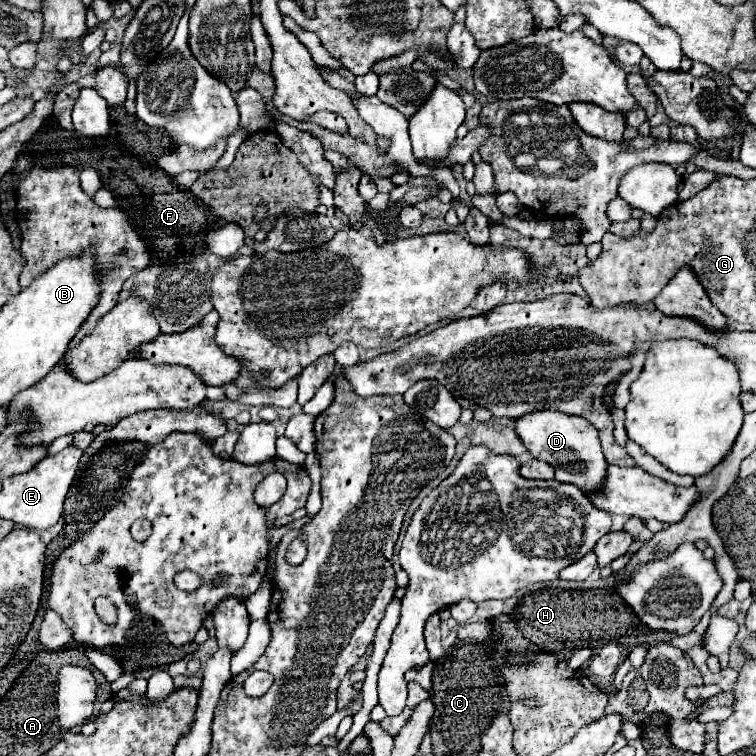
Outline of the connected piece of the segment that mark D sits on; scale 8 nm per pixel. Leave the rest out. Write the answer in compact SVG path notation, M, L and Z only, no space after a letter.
M538 410L514 418L514 430L534 458L554 466L556 472L554 480L576 484L578 488L584 490L592 490L592 486L602 484L608 462L604 460L598 432L588 420L580 416L564 414L560 410Z

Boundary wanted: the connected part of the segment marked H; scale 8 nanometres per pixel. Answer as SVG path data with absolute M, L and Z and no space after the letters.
M548 588L526 594L512 614L506 614L516 622L522 638L532 642L534 646L550 652L568 652L574 648L594 648L596 656L592 656L584 664L584 674L602 690L614 690L614 674L618 666L628 658L634 646L654 646L664 642L664 632L652 632L642 628L636 620L632 608L624 604L616 590L592 588L592 590L560 590Z

